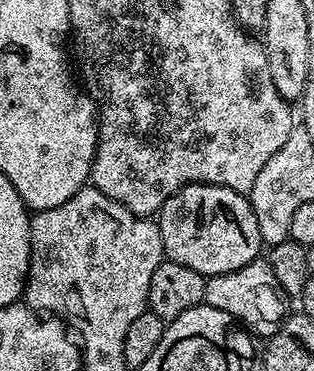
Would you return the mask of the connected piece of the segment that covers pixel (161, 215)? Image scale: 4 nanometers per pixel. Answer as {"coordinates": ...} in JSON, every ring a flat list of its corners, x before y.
{"coordinates":[[186,185,179,193,174,193,169,197,165,203,162,204,161,209,156,214,156,224,160,235,162,236,162,247,165,256,171,261,176,263,184,263,184,267,192,267,192,271,200,271,205,278,215,277,221,273,231,273,240,267,244,267,248,263,259,260,261,251,264,249,264,242,262,240,262,232,258,226,258,216,254,213,253,207,250,205,249,200,243,194,237,193,235,189,228,187,220,187,219,185]]}

